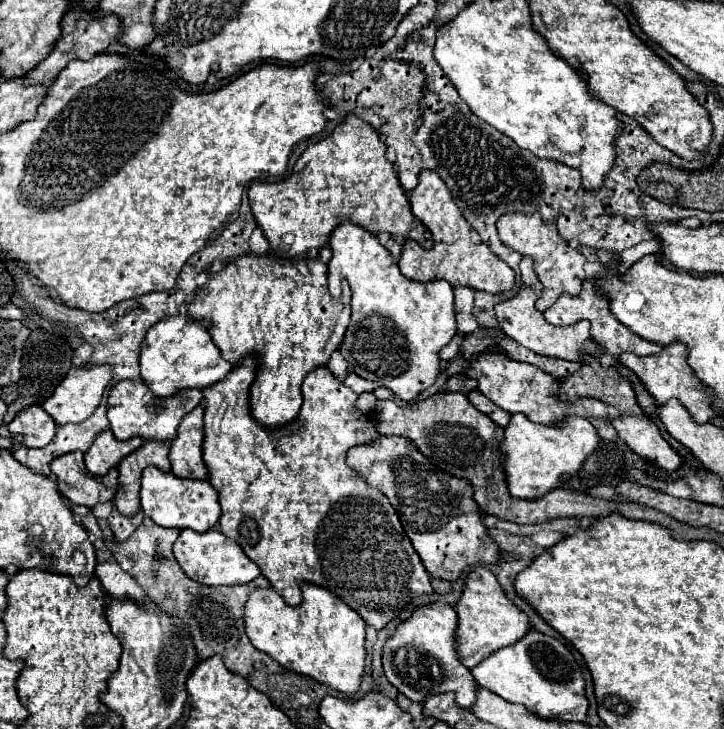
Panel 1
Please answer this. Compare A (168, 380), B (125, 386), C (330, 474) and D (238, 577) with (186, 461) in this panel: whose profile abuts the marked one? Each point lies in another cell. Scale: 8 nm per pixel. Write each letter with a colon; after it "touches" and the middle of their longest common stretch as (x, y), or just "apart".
A: apart
B: touches (178, 425)
C: touches (202, 442)
D: apart

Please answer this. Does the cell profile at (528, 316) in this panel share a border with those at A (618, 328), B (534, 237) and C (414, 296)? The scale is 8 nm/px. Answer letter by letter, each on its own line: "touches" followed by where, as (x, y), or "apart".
A: touches (569, 324)
B: touches (539, 281)
C: apart

